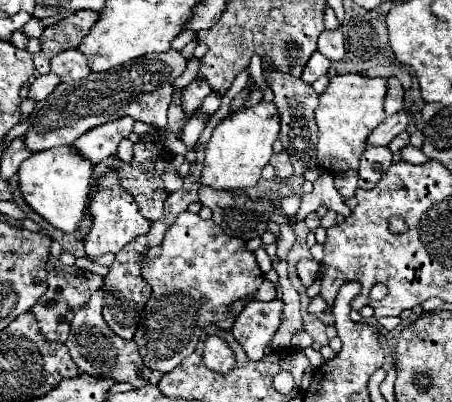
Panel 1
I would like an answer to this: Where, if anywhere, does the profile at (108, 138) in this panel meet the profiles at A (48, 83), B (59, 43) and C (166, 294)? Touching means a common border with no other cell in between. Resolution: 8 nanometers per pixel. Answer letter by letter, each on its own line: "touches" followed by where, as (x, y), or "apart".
A: apart
B: apart
C: apart

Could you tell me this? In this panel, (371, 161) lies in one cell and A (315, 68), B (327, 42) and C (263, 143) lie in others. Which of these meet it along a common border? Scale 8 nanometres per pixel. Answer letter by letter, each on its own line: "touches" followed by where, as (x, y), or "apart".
A: apart
B: apart
C: apart

